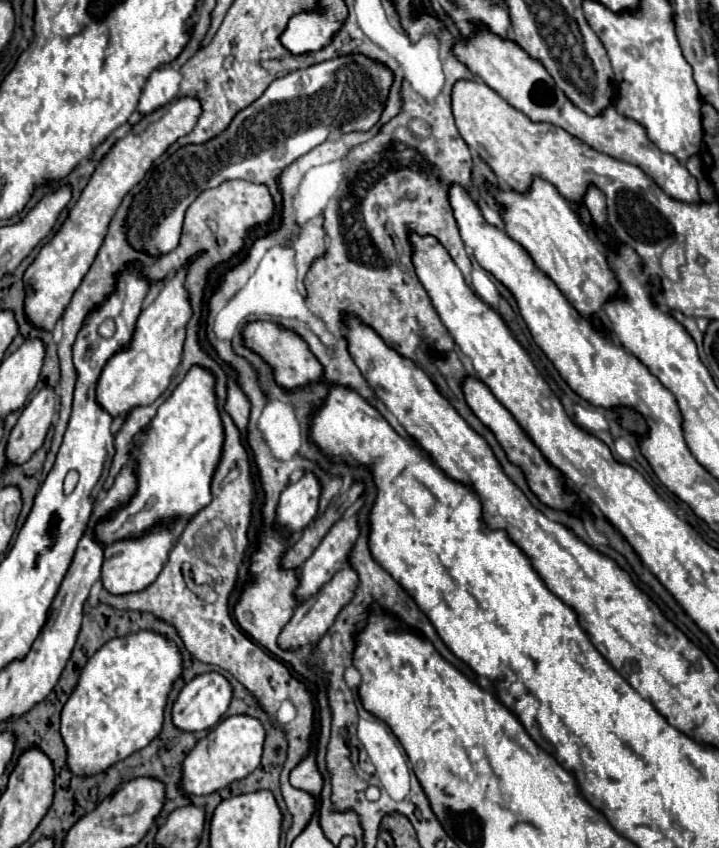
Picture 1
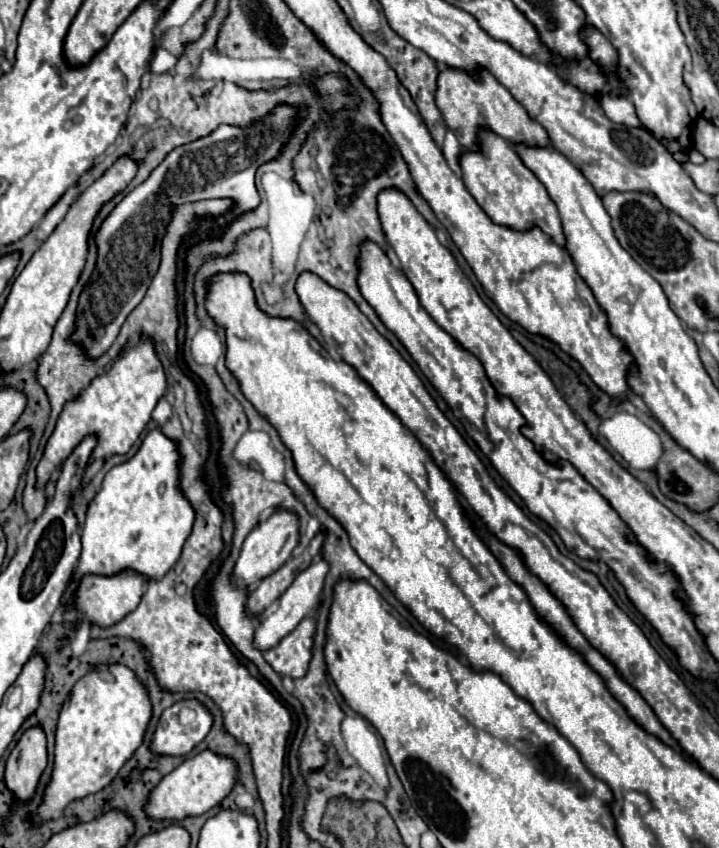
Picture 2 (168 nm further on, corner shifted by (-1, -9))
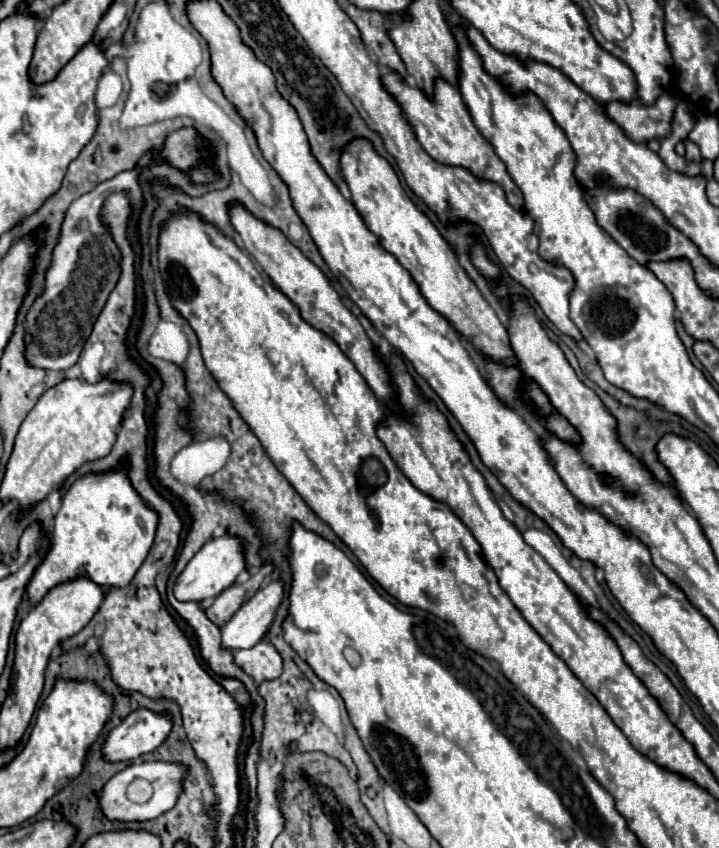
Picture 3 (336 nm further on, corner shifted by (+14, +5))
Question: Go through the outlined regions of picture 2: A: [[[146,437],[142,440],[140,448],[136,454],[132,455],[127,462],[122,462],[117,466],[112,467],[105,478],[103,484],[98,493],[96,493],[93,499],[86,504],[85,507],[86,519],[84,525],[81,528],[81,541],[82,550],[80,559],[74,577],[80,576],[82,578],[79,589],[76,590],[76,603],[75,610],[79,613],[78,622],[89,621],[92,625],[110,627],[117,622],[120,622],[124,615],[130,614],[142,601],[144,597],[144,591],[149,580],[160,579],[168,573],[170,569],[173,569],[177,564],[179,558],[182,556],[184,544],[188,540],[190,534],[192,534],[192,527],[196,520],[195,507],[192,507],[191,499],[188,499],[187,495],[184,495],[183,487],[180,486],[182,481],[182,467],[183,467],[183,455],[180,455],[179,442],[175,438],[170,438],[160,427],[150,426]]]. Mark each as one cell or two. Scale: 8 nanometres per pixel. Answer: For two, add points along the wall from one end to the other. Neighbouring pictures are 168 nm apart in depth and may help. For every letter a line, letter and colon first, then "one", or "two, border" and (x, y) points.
A: two, border (80, 576), (85, 573), (110, 574), (125, 567), (130, 567), (143, 573), (149, 579)

